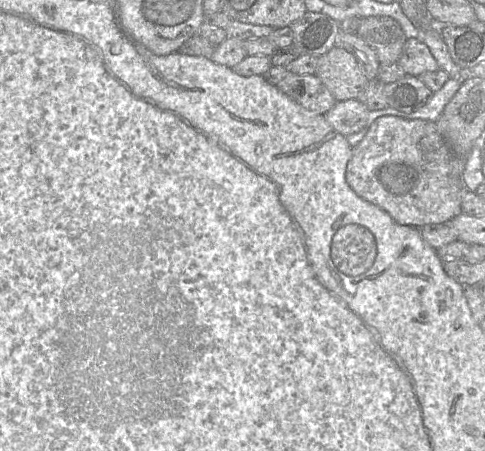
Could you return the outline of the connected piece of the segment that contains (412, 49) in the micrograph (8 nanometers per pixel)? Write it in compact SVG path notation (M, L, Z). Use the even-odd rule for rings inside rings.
M407 38L397 64L404 70L405 74L414 76L439 69L430 49L421 38Z

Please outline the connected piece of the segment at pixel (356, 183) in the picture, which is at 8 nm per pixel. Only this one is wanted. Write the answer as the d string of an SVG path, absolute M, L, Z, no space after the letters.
M382 116L372 123L364 138L353 147L346 168L346 181L358 196L388 212L398 224L421 228L427 224L450 222L462 213L463 166L463 159L450 152L435 122Z

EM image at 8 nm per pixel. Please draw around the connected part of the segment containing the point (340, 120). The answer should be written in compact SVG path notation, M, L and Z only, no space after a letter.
M358 99L338 101L324 114L328 123L343 136L362 130L370 110Z

